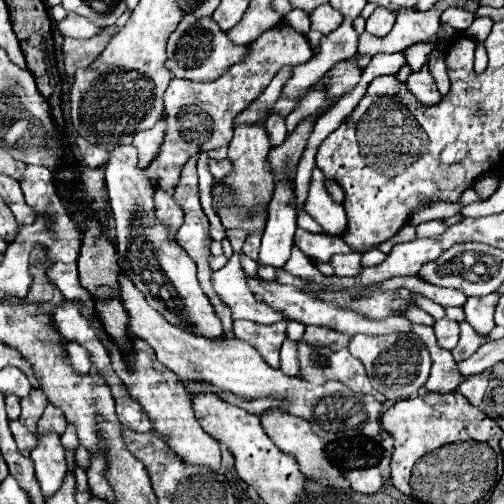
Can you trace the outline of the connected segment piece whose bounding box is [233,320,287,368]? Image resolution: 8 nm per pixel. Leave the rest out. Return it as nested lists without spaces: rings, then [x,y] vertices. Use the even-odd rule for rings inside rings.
[[[235,320],[233,332],[235,332],[235,338],[251,344],[271,368],[279,368],[279,350],[283,340],[287,338],[285,326],[287,326],[287,320],[281,320],[271,326],[261,326],[247,320]]]

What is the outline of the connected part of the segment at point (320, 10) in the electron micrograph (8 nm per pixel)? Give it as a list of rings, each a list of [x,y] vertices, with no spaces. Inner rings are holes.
[[[323,4],[309,14],[309,20],[311,20],[311,30],[317,30],[327,36],[339,28],[339,24],[343,22],[343,16],[337,10],[333,10],[329,4]]]

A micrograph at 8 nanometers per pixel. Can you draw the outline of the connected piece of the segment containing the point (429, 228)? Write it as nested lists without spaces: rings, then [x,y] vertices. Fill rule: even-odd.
[[[429,220],[429,222],[423,222],[417,226],[417,236],[419,238],[435,238],[435,236],[441,236],[445,230],[447,230],[445,222]]]

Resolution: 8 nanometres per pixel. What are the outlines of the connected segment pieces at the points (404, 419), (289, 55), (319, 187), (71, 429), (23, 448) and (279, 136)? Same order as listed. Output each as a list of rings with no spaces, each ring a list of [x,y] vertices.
[[[425,392],[417,398],[399,400],[381,416],[381,424],[395,440],[391,460],[391,482],[397,490],[401,490],[407,496],[411,496],[411,472],[415,472],[415,466],[427,452],[439,452],[439,448],[445,444],[467,440],[485,442],[491,444],[491,448],[497,448],[503,436],[503,430],[497,426],[497,422],[491,420],[479,408],[471,406],[469,400],[459,392]]]
[[[281,22],[275,28],[267,30],[267,34],[263,32],[253,44],[249,44],[245,60],[231,66],[217,80],[195,82],[173,78],[165,90],[165,140],[155,160],[147,166],[147,176],[155,180],[157,188],[167,188],[167,192],[173,192],[179,184],[181,170],[191,156],[199,154],[201,150],[227,146],[231,142],[235,116],[267,88],[267,84],[279,72],[281,66],[305,64],[311,60],[311,56],[313,52],[307,44],[307,38]]]
[[[313,168],[311,176],[311,188],[305,202],[305,211],[315,218],[323,229],[332,235],[342,235],[347,230],[347,214],[343,204],[335,202],[327,188],[325,188],[325,176],[319,168]]]
[[[67,424],[67,430],[61,436],[61,442],[63,442],[65,448],[69,448],[69,450],[75,452],[75,444],[79,444],[79,438],[77,438],[77,432],[75,432],[75,426],[73,424]]]
[[[11,420],[9,422],[9,428],[13,432],[13,438],[17,442],[17,448],[23,456],[29,456],[31,450],[37,446],[37,436],[33,432],[29,432],[19,420]]]
[[[273,112],[273,114],[269,114],[269,116],[267,116],[265,124],[267,124],[267,132],[269,132],[269,138],[271,138],[273,146],[283,144],[283,140],[287,138],[287,130],[285,130],[285,116],[281,116],[281,114]]]

